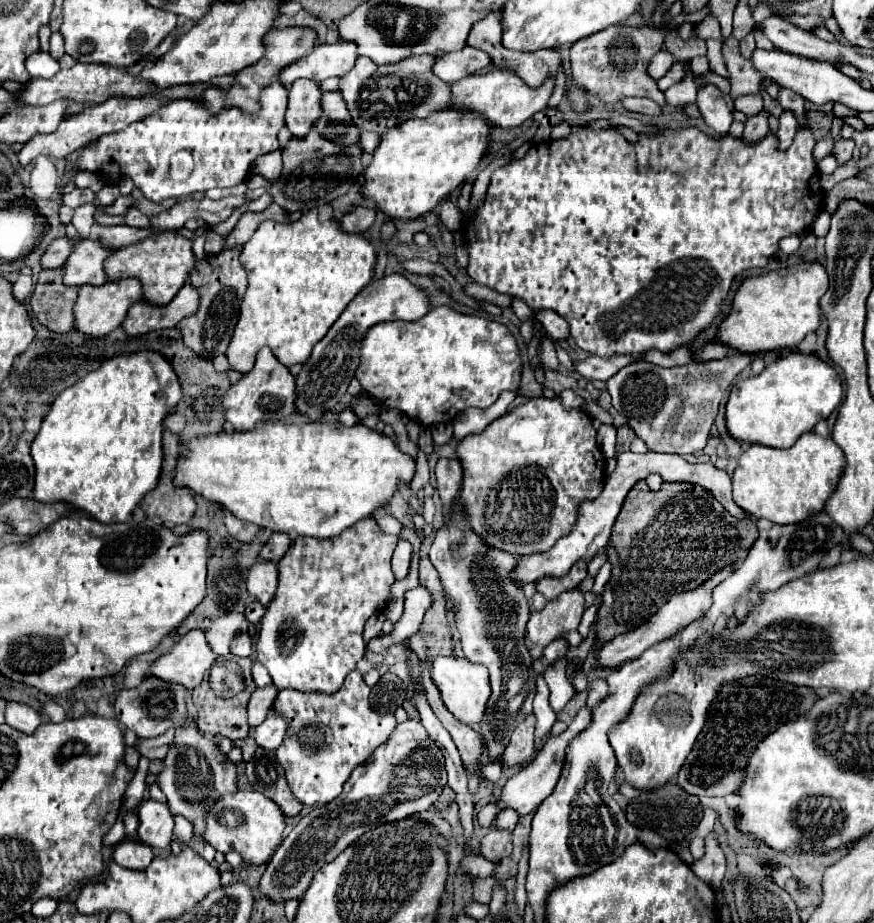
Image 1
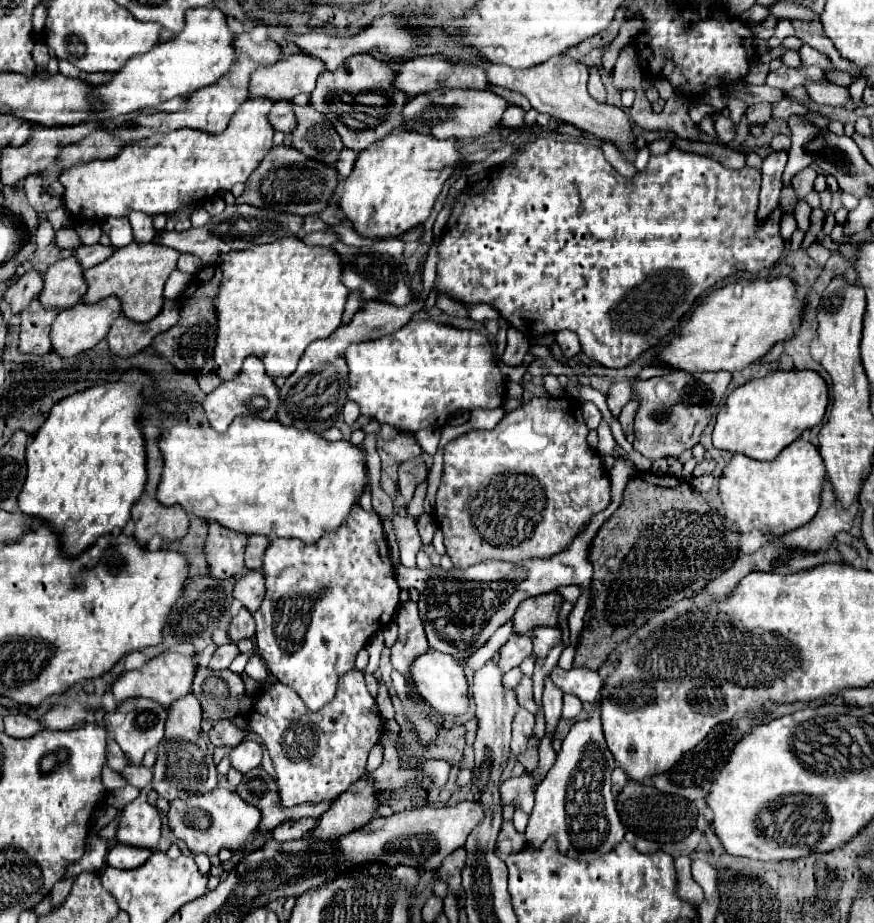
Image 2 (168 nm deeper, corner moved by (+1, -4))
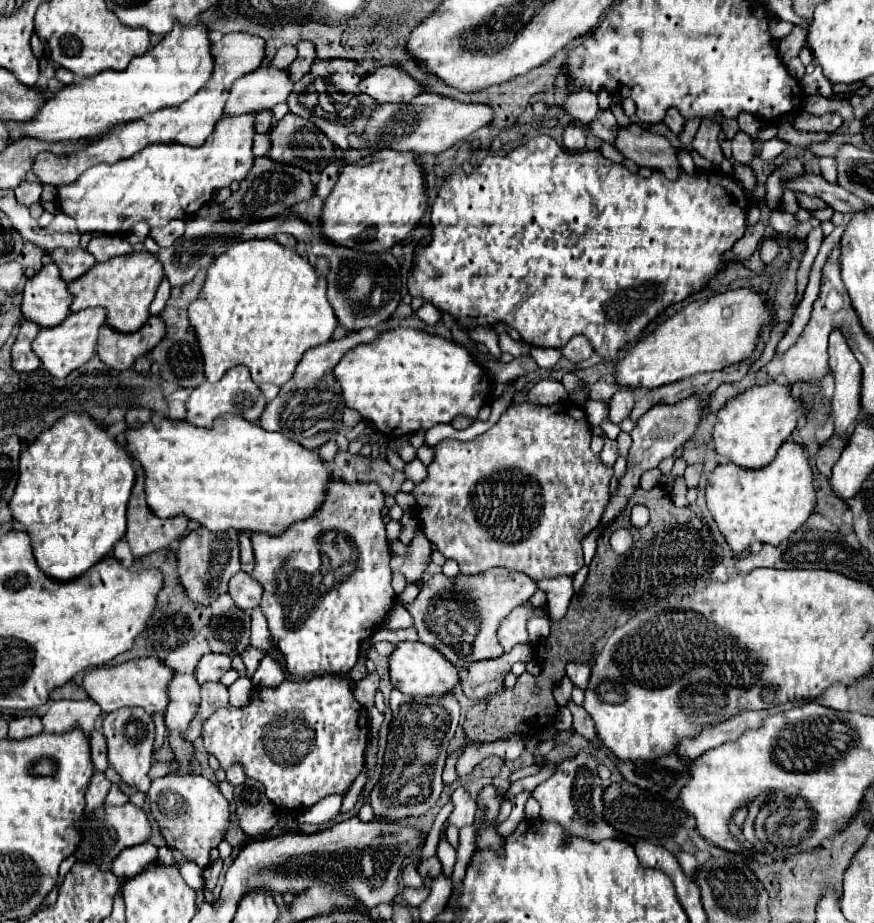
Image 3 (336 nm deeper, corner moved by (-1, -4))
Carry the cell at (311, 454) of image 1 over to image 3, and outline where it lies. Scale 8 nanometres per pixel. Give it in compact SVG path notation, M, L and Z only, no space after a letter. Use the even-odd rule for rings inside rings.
M221 415L213 421L213 427L193 427L187 421L169 421L163 419L159 425L143 423L143 425L131 425L125 431L125 439L127 439L127 451L133 455L133 459L137 459L143 465L145 471L145 493L147 493L147 505L149 509L157 515L157 517L175 517L175 515L185 515L187 519L193 519L197 523L201 523L203 527L207 527L209 531L227 531L227 529L237 529L237 531L263 531L269 535L277 535L281 531L285 531L291 523L305 519L307 515L311 515L313 511L319 509L319 503L325 499L325 487L329 485L331 475L325 471L323 461L319 459L319 455L315 451L307 451L305 447L299 447L299 443L291 443L291 439L287 439L285 435L279 433L269 433L263 431L263 427L259 427L257 423L247 423L245 419L239 419L237 415Z

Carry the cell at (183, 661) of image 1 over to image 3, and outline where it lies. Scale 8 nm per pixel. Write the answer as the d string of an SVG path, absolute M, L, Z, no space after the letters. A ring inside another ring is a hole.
M131 659L123 665L93 669L83 679L83 689L91 701L95 701L103 713L111 713L119 707L141 707L147 713L165 711L167 707L167 683L171 681L173 671L157 659Z

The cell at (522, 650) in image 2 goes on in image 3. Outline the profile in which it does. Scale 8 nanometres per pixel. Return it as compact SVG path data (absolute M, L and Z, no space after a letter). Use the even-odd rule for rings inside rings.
M527 645L513 647L509 653L489 659L475 661L467 665L467 673L461 679L461 689L469 699L483 699L503 689L503 677L509 673L515 661L531 661L531 651Z

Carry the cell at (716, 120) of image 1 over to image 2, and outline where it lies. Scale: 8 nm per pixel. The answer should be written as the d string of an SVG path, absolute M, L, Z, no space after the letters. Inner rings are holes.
M723 113L715 115L715 133L717 139L723 143L731 143L735 137L735 123L731 119L727 119Z

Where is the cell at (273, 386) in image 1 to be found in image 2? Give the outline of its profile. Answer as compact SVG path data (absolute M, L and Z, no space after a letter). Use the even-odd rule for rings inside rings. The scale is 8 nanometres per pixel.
M249 355L249 359L245 359L237 379L223 381L215 391L211 391L205 397L205 403L203 403L203 409L207 413L211 427L217 429L219 433L223 433L231 425L231 421L239 415L253 415L259 419L275 419L277 407L279 407L279 387L265 373L265 365L257 355Z

